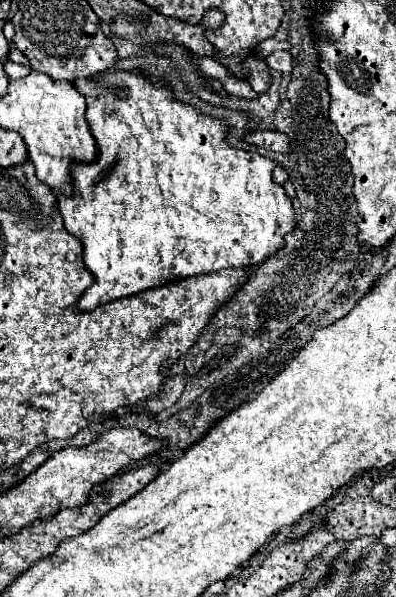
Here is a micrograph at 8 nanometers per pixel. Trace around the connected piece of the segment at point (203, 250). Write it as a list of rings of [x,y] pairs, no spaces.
[[[112,69],[112,81],[76,79],[74,87],[86,97],[86,103],[88,103],[86,121],[88,121],[90,131],[92,131],[92,135],[96,139],[96,145],[98,145],[96,161],[74,163],[70,167],[72,197],[66,197],[64,193],[58,191],[58,207],[60,207],[60,213],[64,217],[64,225],[72,235],[76,235],[82,241],[82,245],[84,245],[84,265],[86,265],[86,269],[90,269],[90,273],[96,279],[94,285],[88,287],[88,291],[78,301],[76,307],[80,311],[92,311],[92,309],[96,309],[104,303],[114,301],[114,299],[130,297],[130,295],[142,293],[146,289],[152,289],[152,287],[158,287],[158,285],[164,285],[164,283],[170,283],[170,281],[176,281],[176,279],[184,279],[184,277],[190,277],[190,275],[214,273],[214,271],[220,271],[220,269],[226,269],[226,267],[254,267],[254,265],[260,265],[264,259],[268,259],[272,253],[276,253],[284,245],[282,243],[284,235],[294,229],[296,221],[294,221],[294,209],[292,209],[290,197],[286,195],[282,185],[274,183],[272,171],[274,171],[276,163],[272,159],[256,153],[256,151],[236,151],[228,143],[230,127],[226,125],[224,119],[206,115],[200,109],[192,107],[190,103],[178,101],[168,83],[152,81],[140,69],[132,69],[132,71]]]

